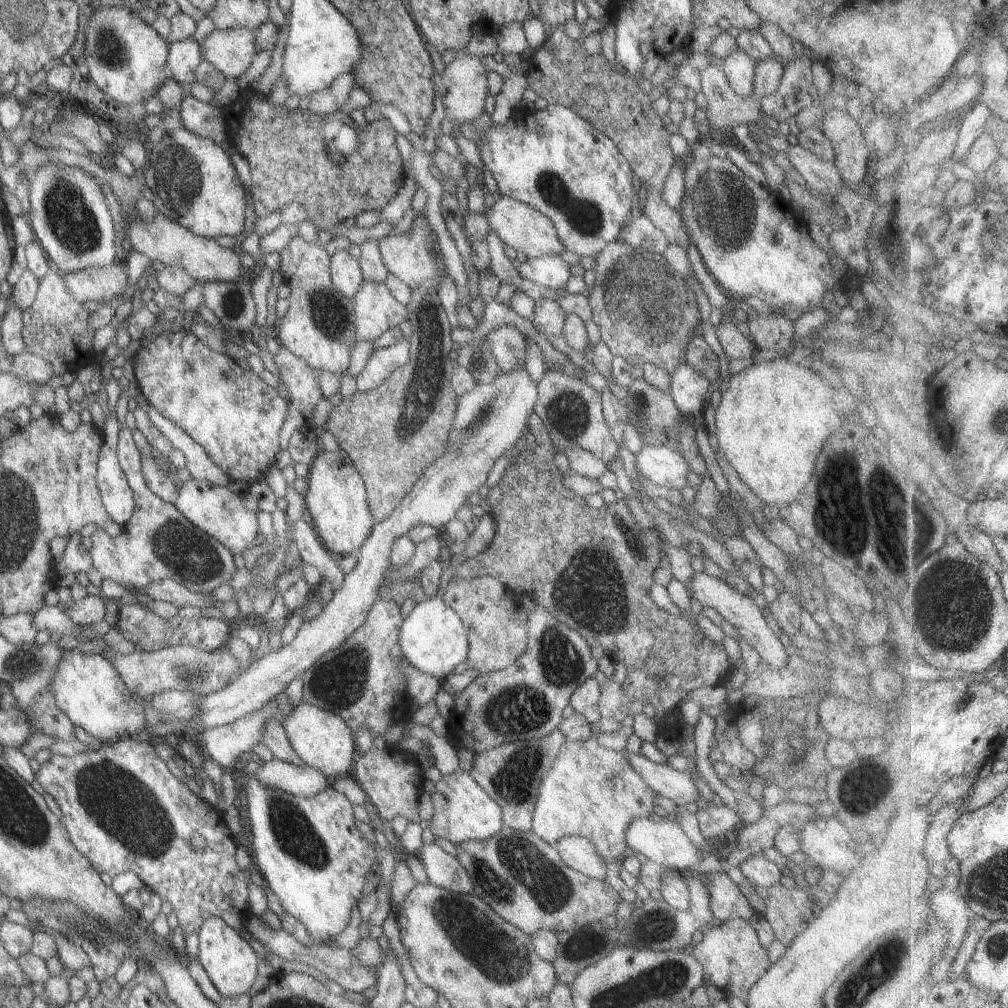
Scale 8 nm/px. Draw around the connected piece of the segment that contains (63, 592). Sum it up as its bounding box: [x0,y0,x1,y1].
[53,587,105,626]

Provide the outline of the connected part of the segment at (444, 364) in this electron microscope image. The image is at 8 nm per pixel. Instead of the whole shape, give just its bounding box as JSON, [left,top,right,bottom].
[322,286,455,523]

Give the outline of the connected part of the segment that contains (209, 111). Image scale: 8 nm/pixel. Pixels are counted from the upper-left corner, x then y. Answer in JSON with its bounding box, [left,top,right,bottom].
[179,96,228,145]

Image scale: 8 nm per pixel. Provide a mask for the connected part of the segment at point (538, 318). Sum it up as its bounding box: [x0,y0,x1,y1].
[531,298,567,338]

